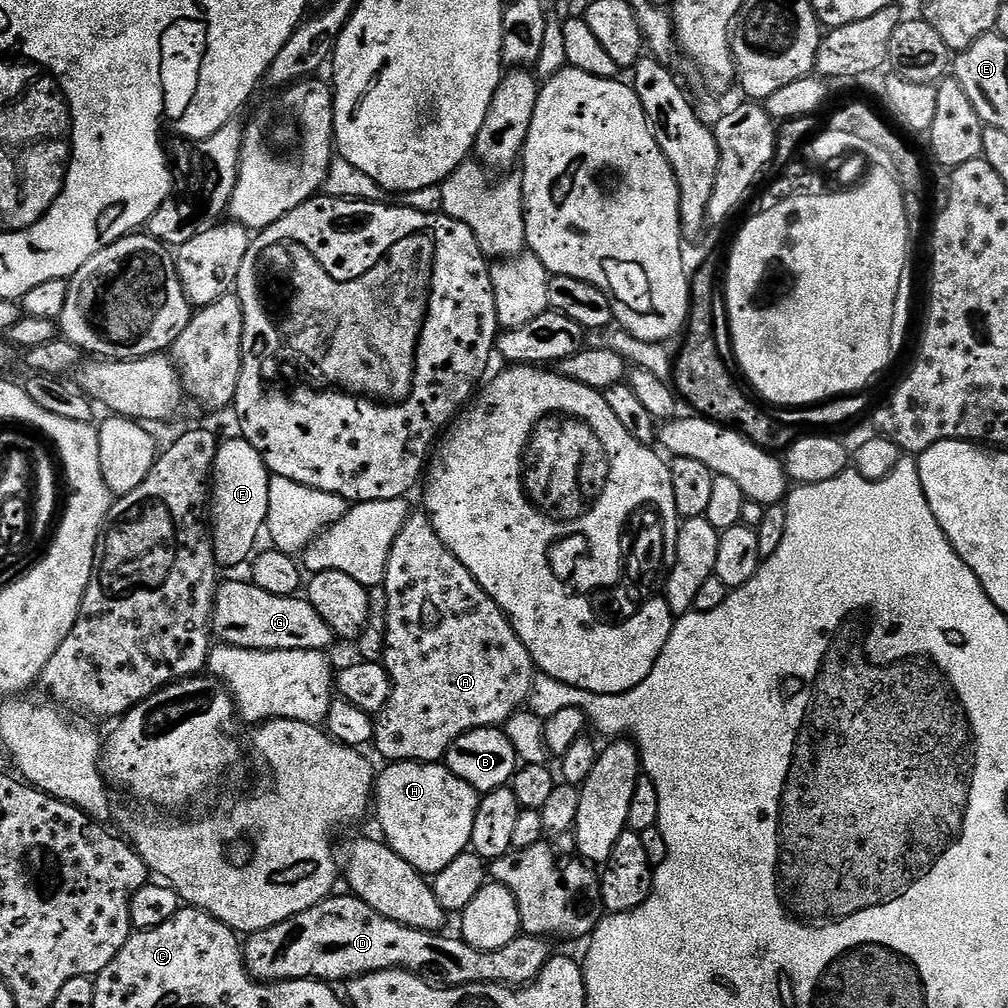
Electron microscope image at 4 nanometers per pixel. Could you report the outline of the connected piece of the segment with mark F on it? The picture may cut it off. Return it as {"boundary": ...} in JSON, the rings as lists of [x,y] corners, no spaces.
{"boundary":[[[243,438],[221,441],[217,445],[215,466],[210,481],[208,520],[212,549],[217,567],[234,568],[253,555],[256,540],[262,534],[269,512],[271,473],[254,446]]]}

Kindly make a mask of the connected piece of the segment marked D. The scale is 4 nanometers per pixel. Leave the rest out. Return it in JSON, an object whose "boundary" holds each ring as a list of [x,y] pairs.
{"boundary":[[[333,894],[328,899],[302,910],[278,926],[251,933],[243,941],[244,965],[254,980],[323,980],[347,982],[357,976],[381,972],[387,968],[405,968],[407,972],[428,978],[441,976],[448,986],[458,984],[507,984],[523,986],[532,983],[550,959],[549,941],[539,936],[521,934],[502,950],[478,950],[455,935],[423,932],[394,922],[374,910],[357,896]]]}

